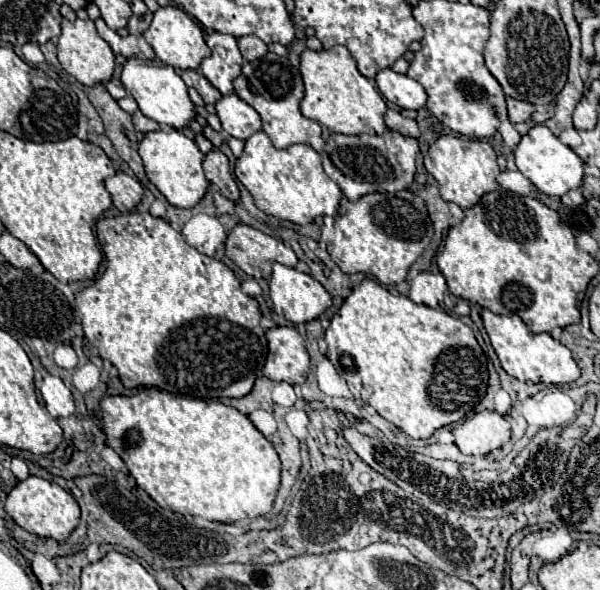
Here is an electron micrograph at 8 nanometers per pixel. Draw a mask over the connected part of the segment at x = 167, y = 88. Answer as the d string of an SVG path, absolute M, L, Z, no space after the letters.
M128 57L122 63L122 85L136 99L140 111L162 125L182 129L194 119L194 103L188 97L188 89L184 81L174 73L174 67L170 65L154 63L150 59Z

